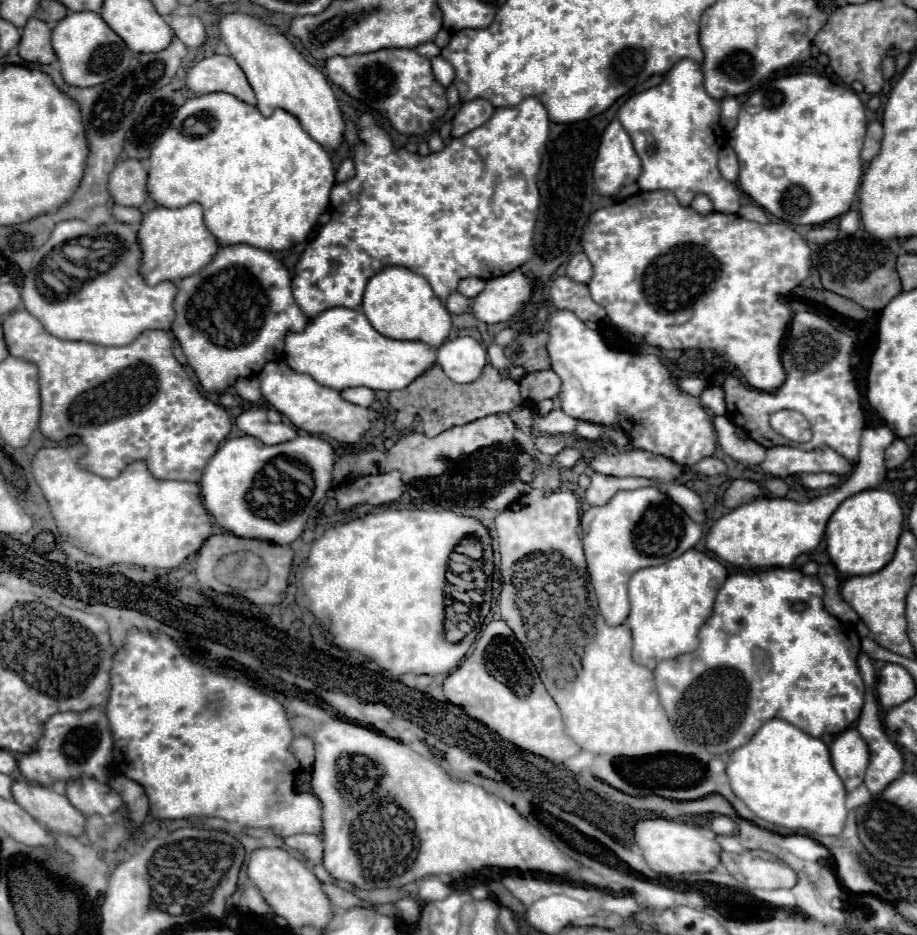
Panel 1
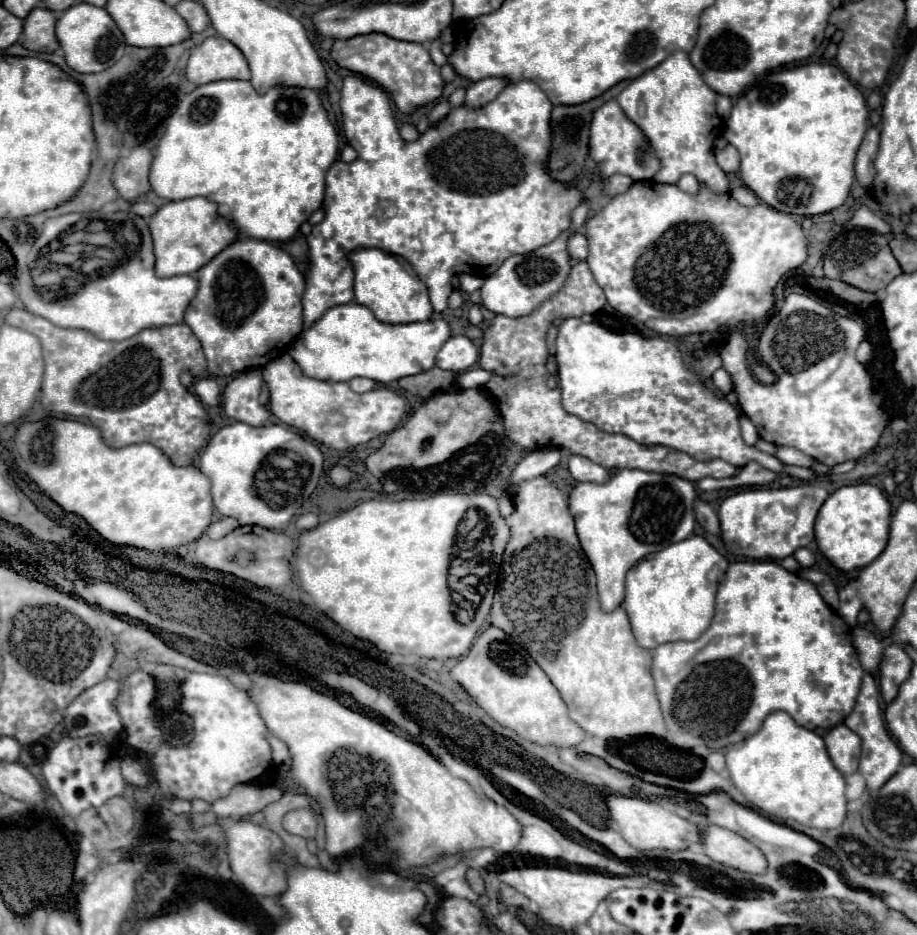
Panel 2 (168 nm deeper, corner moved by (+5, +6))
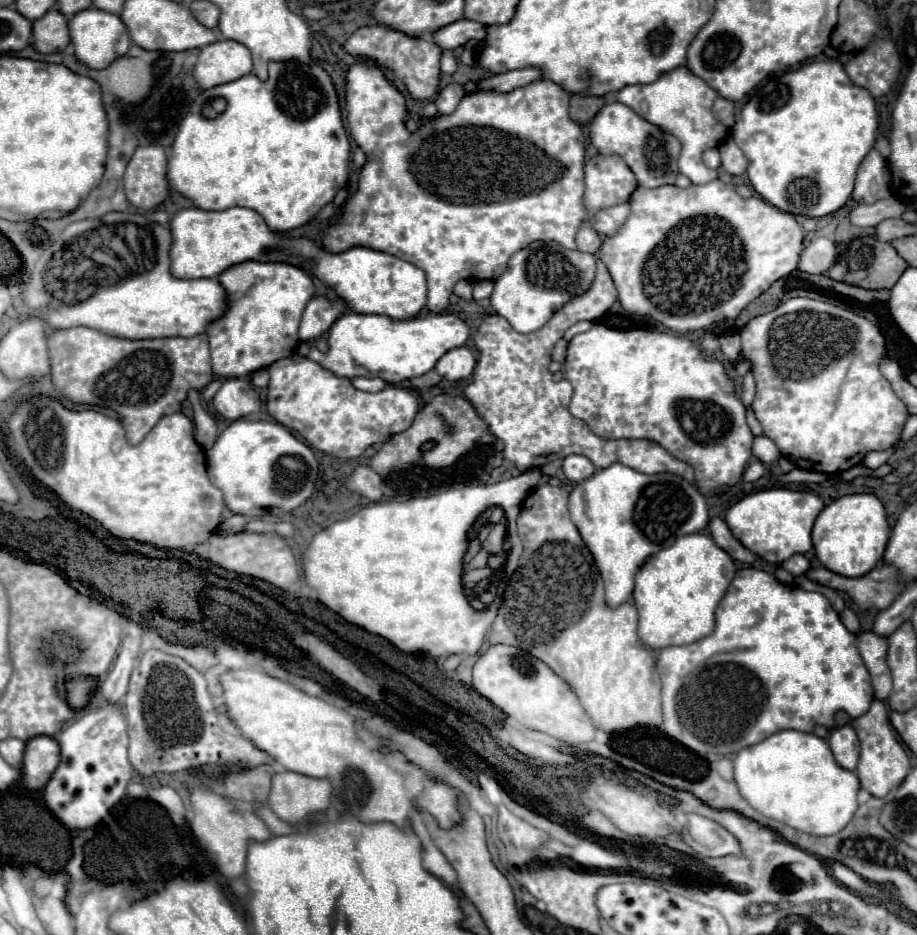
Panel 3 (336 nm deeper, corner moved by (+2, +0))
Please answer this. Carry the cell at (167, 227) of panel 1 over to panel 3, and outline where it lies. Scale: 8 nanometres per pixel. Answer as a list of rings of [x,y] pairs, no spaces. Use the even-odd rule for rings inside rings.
[[[198,207],[180,209],[170,221],[170,231],[170,273],[176,279],[216,277],[224,267],[242,263],[244,259],[282,261],[298,265],[304,271],[310,269],[310,273],[332,287],[354,313],[378,313],[394,321],[404,321],[418,317],[426,307],[426,277],[416,265],[368,247],[352,247],[334,255],[314,245],[310,239],[286,239],[272,233],[260,215],[246,207],[230,207],[224,211],[202,211]]]

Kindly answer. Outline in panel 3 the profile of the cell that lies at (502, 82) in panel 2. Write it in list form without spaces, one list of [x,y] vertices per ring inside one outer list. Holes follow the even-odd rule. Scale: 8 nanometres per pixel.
[[[528,67],[528,69],[518,69],[518,71],[508,71],[508,73],[500,73],[500,75],[492,75],[488,79],[482,79],[478,83],[480,91],[494,91],[494,93],[508,93],[516,87],[524,87],[532,81],[542,79],[540,69]]]

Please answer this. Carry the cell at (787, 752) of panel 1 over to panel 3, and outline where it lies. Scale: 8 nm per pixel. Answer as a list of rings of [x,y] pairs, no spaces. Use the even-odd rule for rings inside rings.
[[[784,729],[742,749],[734,757],[734,779],[740,795],[756,811],[808,835],[840,833],[858,809],[858,777],[852,771],[844,771],[834,761],[828,743],[814,733]]]

